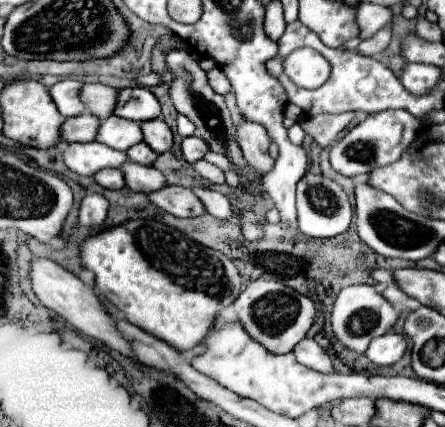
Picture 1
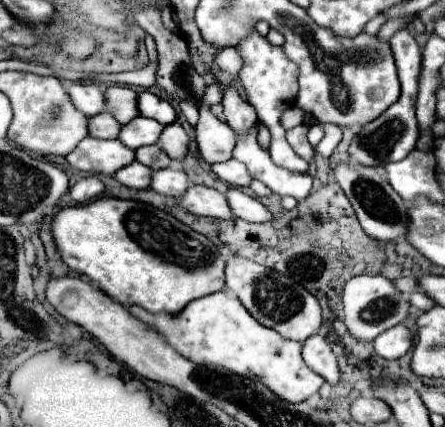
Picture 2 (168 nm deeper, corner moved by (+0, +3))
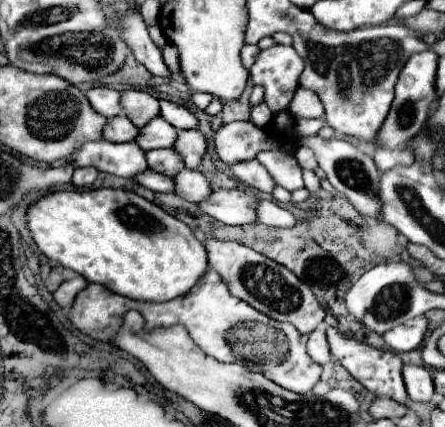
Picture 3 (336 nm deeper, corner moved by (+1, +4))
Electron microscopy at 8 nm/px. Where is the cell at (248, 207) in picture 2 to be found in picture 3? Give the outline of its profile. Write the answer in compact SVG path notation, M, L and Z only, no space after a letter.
M258 200L258 222L266 226L276 226L276 228L292 228L296 226L296 218L292 212L280 208L272 200Z

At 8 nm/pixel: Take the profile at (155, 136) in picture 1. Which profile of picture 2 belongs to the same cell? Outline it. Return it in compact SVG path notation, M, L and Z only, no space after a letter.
M171 123L165 125L159 137L159 147L173 159L173 161L181 161L187 153L187 143L189 137L185 133L185 129L179 123Z

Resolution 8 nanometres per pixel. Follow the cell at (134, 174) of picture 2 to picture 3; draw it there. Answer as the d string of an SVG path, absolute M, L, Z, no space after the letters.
M146 170L144 174L138 174L134 178L140 186L144 188L150 188L154 192L174 192L174 180L164 176L164 174L158 174L154 170Z

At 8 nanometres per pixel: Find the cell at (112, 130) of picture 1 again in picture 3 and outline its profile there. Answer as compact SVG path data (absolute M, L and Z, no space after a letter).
M154 118L144 128L140 128L140 134L136 138L136 144L140 144L142 150L154 150L154 148L170 148L176 142L178 130L172 128L164 118Z

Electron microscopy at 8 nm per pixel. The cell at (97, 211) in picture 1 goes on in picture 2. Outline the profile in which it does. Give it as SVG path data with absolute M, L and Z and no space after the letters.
M85 177L69 189L69 195L75 203L89 203L89 201L101 197L103 191L105 191L105 187L97 177Z

